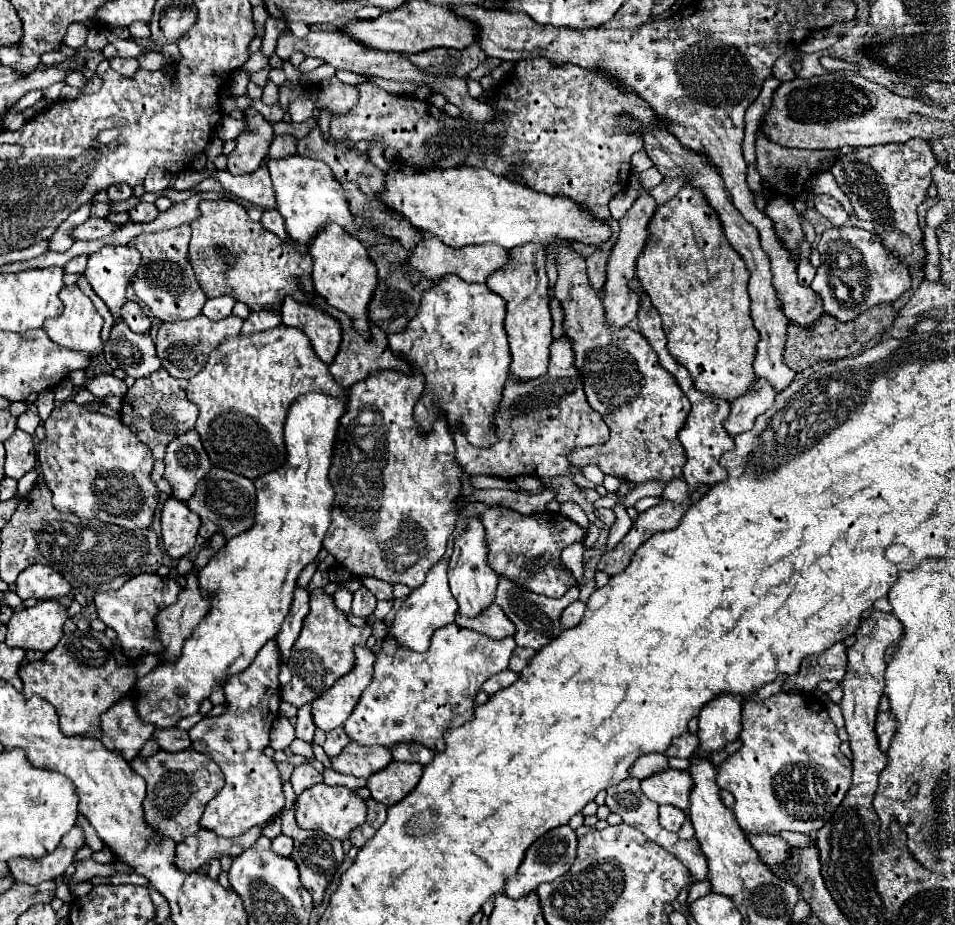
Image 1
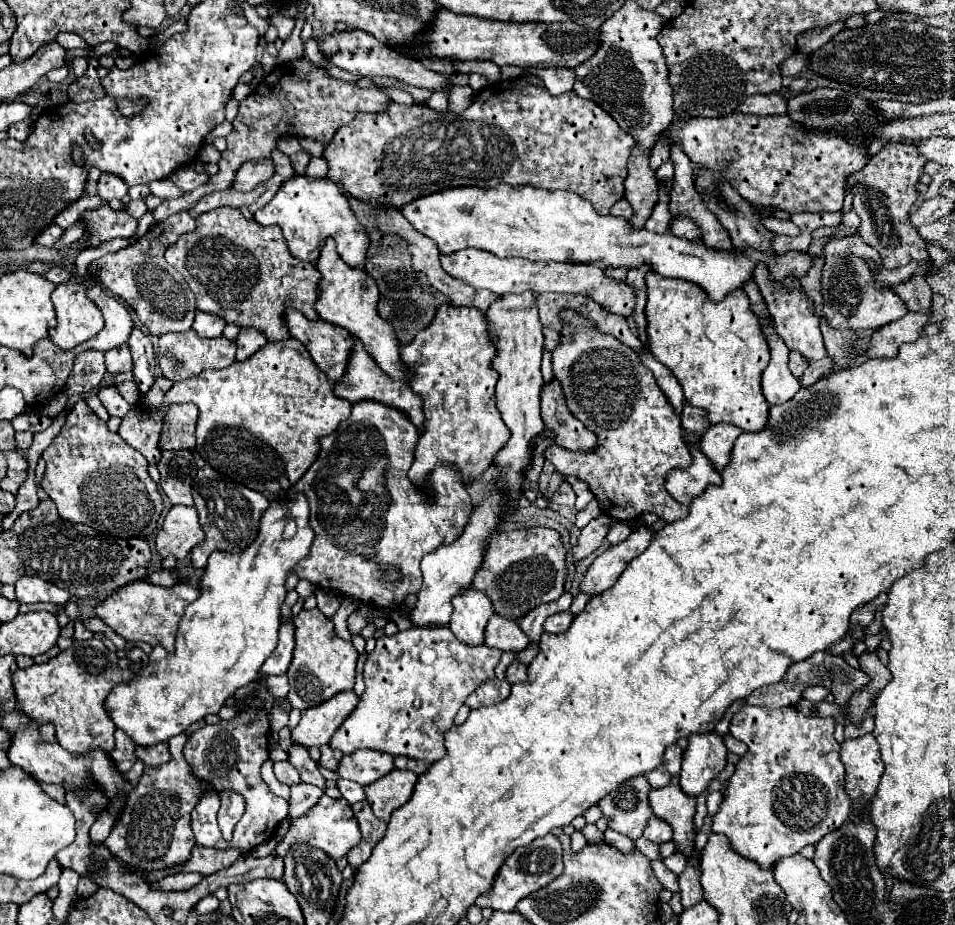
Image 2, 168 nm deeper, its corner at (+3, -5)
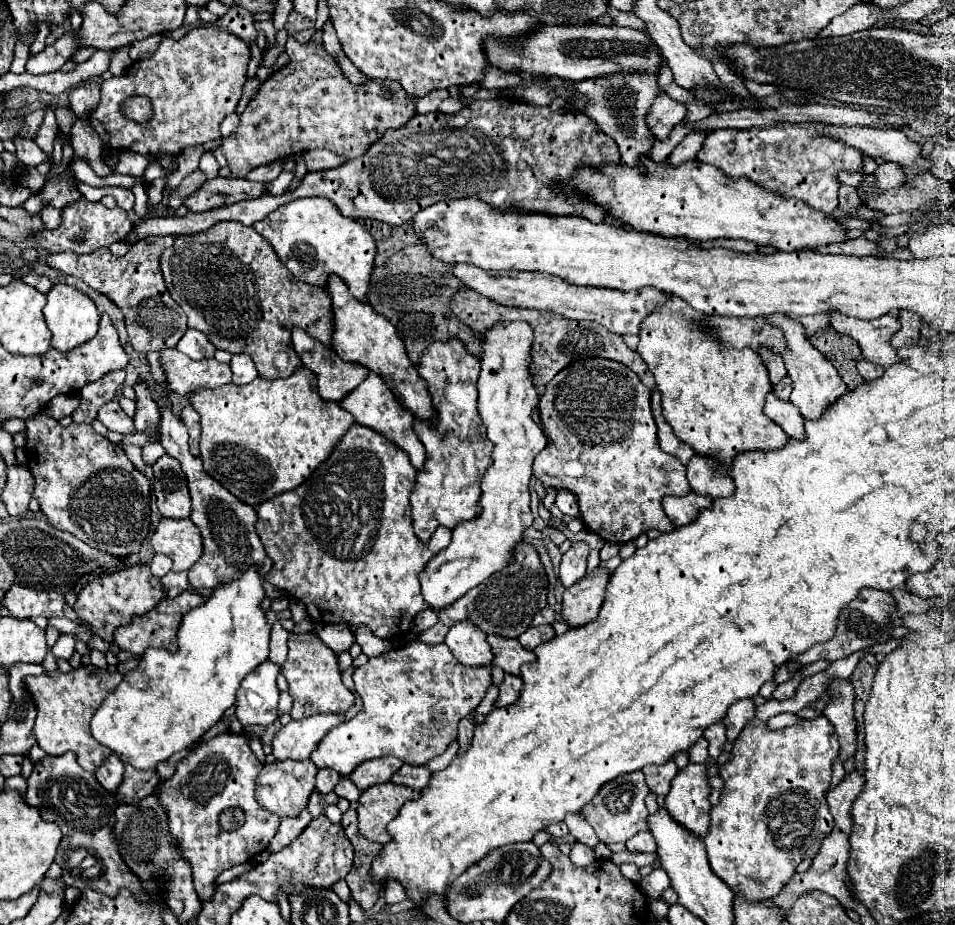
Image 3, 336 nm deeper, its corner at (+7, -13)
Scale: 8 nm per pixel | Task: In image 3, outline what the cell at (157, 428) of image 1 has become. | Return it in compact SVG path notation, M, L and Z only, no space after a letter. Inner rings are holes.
M185 406L183 412L181 412L181 422L189 430L189 448L191 448L191 454L199 456L199 434L201 434L201 428L199 428L199 416L197 416L197 412L191 406Z

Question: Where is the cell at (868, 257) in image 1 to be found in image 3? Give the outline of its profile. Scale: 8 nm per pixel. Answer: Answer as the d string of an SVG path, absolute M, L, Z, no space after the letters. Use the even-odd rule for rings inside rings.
M829 312L827 316L829 326L835 332L847 334L853 340L857 340L857 344L863 350L863 358L873 360L875 364L881 364L885 368L899 360L895 348L889 344L893 334L901 328L899 318L895 314L885 314L877 320L859 320L843 312Z

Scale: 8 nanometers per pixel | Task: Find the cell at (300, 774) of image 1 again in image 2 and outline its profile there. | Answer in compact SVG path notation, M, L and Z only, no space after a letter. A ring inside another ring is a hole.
M295 784L291 786L291 798L289 798L289 822L295 822L299 816L307 814L317 800L323 796L323 790L311 784Z

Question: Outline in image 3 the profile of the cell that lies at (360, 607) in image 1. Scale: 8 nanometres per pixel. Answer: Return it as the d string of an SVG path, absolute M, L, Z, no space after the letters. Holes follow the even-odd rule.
M317 624L315 634L337 654L349 650L355 642L355 636L347 624Z

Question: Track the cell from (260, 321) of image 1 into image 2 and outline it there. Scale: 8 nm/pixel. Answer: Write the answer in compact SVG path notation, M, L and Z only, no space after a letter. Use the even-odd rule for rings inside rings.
M243 328L237 336L237 360L247 360L249 356L253 356L259 348L263 348L267 344L267 338L255 330L255 328Z

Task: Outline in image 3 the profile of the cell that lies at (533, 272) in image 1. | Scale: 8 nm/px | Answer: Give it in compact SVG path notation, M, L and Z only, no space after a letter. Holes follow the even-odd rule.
M497 322L491 326L483 340L481 340L481 374L477 380L479 388L479 414L483 418L483 424L487 428L487 438L495 444L493 450L493 464L487 468L483 480L481 480L481 512L473 520L463 520L453 528L453 538L451 544L437 552L429 560L429 564L421 570L421 592L429 608L435 612L451 606L455 600L459 600L467 590L479 586L485 582L493 572L503 570L513 556L513 546L523 538L523 530L533 524L533 516L529 510L529 480L533 476L531 464L535 456L547 446L547 438L541 432L541 428L533 422L531 414L539 402L537 388L533 386L529 364L533 360L531 350L533 350L533 328L527 322Z

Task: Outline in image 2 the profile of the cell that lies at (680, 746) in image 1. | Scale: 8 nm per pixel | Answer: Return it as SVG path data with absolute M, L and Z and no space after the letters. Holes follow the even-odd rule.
M673 744L673 746L669 746L665 750L663 764L665 764L665 768L667 768L667 772L671 776L679 776L679 772L681 772L681 758L683 758L683 750L677 744Z

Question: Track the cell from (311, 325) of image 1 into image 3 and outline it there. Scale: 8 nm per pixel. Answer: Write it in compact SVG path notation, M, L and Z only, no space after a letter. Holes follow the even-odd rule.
M301 328L291 330L291 340L301 362L317 374L317 390L323 400L339 402L367 376L367 368L357 362L341 360L333 348L325 348L325 344Z

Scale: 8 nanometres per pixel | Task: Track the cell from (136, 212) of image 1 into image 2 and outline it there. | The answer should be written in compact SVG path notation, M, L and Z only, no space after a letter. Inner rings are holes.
M109 206L85 210L79 218L85 224L89 246L99 246L113 238L131 238L137 230L137 220L127 212L117 212Z

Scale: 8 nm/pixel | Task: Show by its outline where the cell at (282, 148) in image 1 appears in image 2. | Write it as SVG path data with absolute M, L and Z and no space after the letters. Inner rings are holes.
M265 158L265 160L253 160L253 162L245 162L239 170L237 176L233 178L231 188L233 190L241 190L241 192L251 192L257 184L269 180L273 176L275 168L273 168L273 160Z

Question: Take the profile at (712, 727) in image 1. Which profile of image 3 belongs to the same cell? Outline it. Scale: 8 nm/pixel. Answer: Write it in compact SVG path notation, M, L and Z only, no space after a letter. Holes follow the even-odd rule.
M689 762L673 778L671 790L665 798L665 808L687 830L695 832L697 836L705 836L711 812L709 794L711 786L707 776L707 764Z

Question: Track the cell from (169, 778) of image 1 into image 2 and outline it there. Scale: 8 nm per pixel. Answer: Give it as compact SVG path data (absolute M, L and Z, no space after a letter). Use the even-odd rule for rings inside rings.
M179 734L169 740L171 760L159 768L145 768L143 776L135 790L129 792L127 804L115 822L105 846L111 854L129 866L137 866L145 872L165 870L175 864L185 864L195 846L191 832L191 810L197 804L201 792L207 790L207 784L197 780L183 758L183 746L189 734Z

